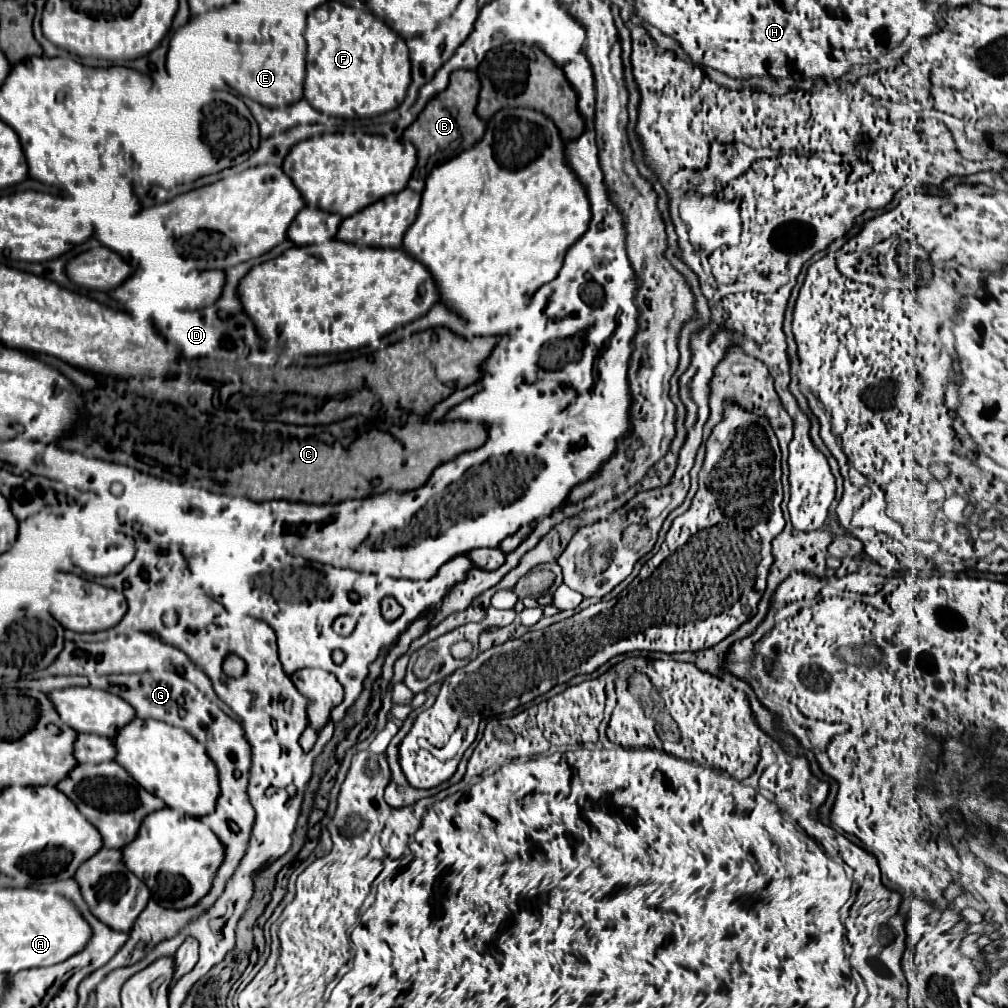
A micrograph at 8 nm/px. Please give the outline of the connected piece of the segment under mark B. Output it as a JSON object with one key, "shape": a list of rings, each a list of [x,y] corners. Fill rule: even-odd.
{"shape":[[[457,70],[455,74],[451,74],[447,90],[435,96],[419,114],[419,118],[403,132],[401,142],[411,142],[417,148],[417,166],[415,166],[413,178],[425,178],[425,174],[431,168],[451,160],[453,156],[471,148],[483,138],[485,124],[475,116],[477,94],[479,94],[477,74],[469,70]],[[467,116],[469,116],[469,122],[467,122]]]}

